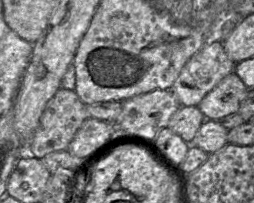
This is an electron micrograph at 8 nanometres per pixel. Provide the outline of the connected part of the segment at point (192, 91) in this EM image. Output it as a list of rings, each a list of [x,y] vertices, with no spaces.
[[[210,40],[182,68],[171,87],[180,106],[197,106],[203,98],[227,75],[234,72],[236,63],[227,55],[223,42]]]

